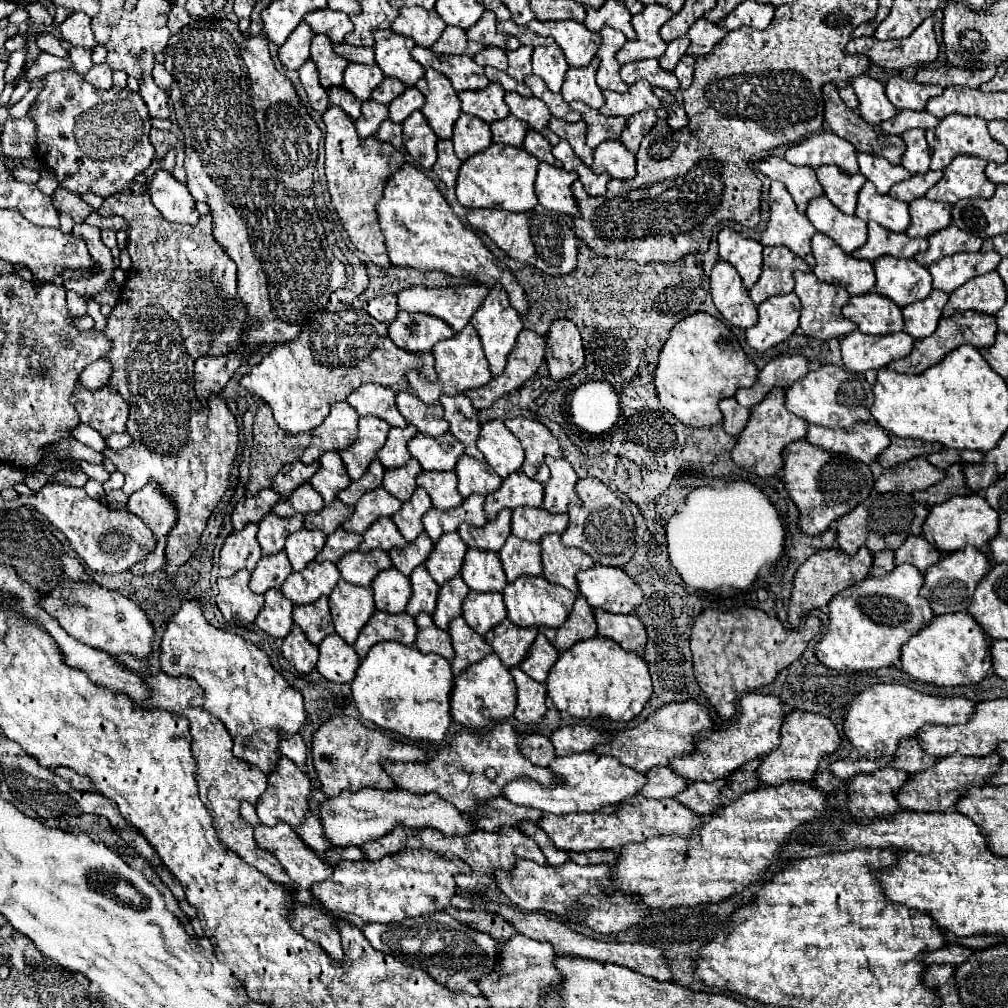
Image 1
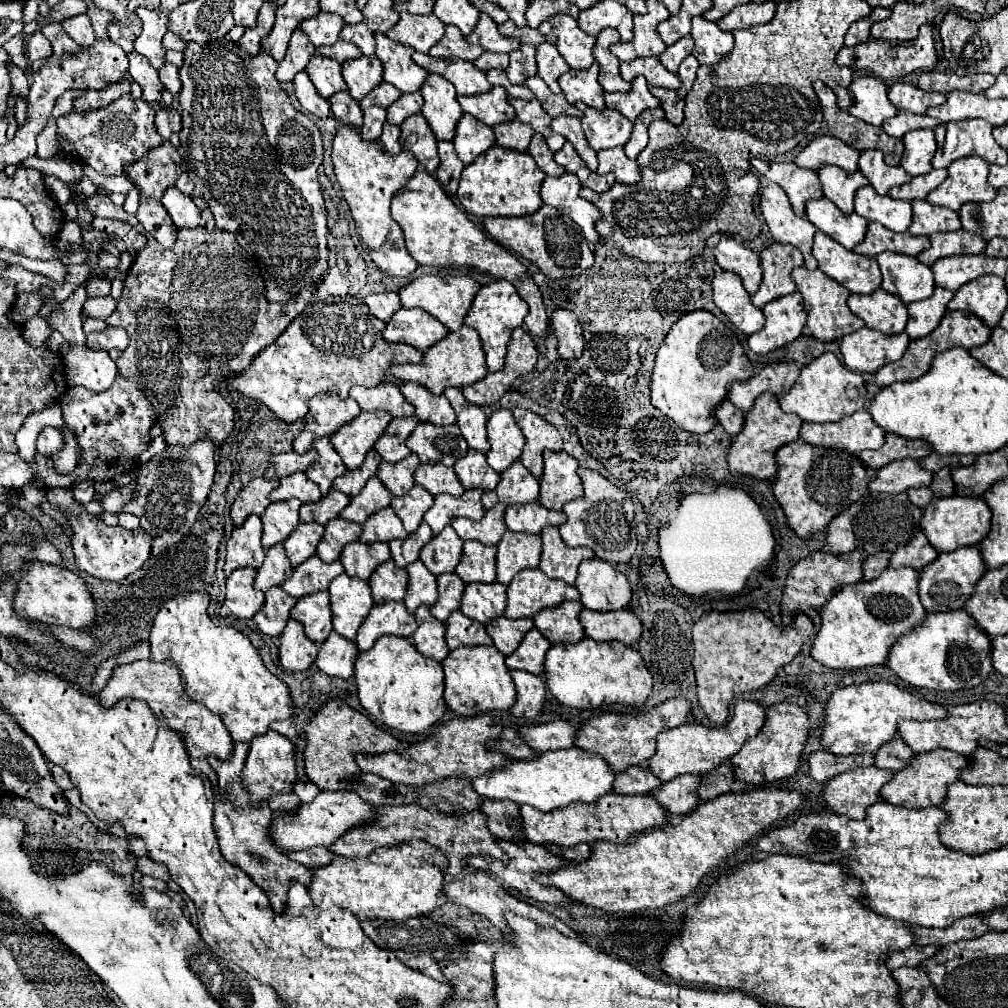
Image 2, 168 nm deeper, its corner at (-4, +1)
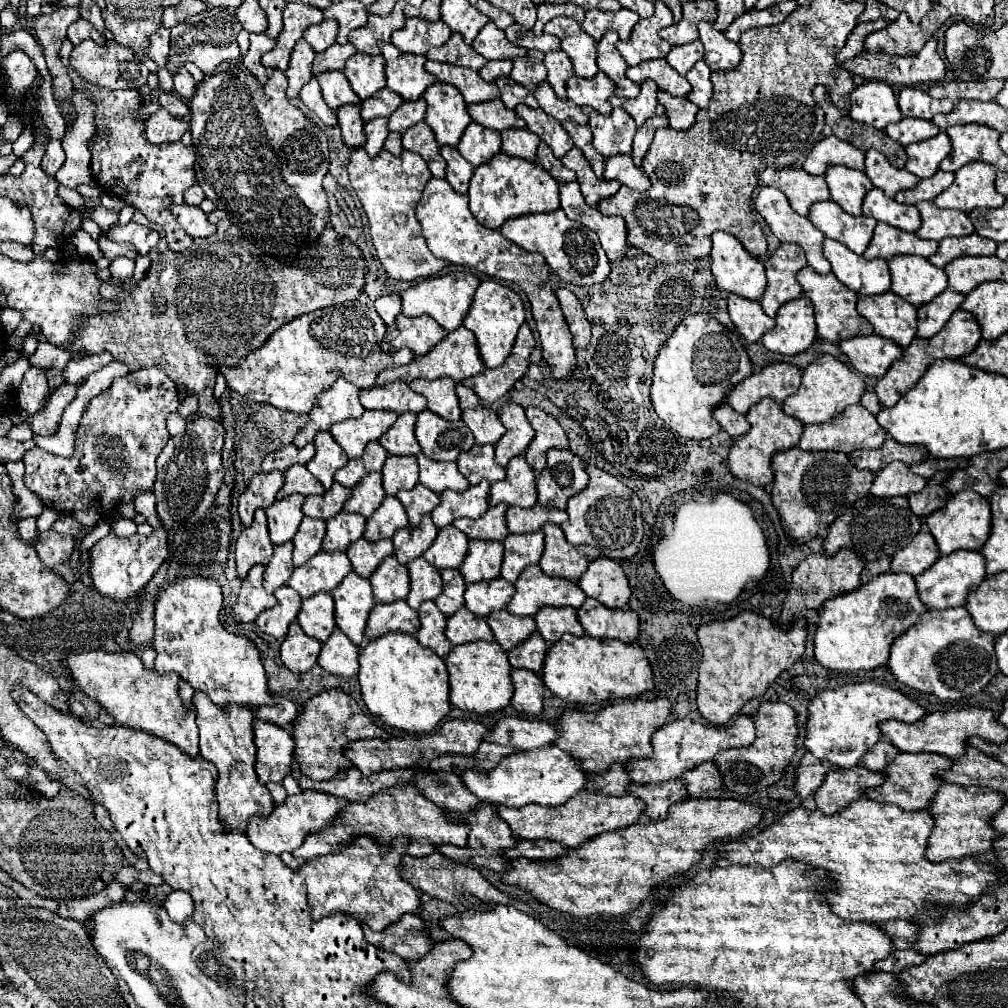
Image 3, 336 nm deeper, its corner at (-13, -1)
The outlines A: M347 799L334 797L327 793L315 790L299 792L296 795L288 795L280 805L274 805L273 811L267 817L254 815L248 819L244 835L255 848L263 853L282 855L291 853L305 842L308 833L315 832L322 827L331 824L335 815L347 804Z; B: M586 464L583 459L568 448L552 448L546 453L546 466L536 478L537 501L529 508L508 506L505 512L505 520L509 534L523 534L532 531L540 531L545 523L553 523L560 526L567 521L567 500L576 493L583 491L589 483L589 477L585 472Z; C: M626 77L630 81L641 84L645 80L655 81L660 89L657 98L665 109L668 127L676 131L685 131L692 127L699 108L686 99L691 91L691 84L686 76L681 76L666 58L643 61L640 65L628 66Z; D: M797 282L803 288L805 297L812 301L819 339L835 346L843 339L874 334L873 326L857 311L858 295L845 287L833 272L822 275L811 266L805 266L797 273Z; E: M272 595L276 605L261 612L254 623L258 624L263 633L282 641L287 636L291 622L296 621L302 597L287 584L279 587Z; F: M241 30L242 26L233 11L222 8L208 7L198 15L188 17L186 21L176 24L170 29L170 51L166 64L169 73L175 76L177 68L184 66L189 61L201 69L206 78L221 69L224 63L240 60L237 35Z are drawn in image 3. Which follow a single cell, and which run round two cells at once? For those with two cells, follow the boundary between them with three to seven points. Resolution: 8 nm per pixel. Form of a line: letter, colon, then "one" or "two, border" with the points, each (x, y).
A: one
B: two, border (538, 503), (552, 506), (565, 510)
C: two, border (660, 90), (673, 94), (685, 97)
D: one
E: one
F: one

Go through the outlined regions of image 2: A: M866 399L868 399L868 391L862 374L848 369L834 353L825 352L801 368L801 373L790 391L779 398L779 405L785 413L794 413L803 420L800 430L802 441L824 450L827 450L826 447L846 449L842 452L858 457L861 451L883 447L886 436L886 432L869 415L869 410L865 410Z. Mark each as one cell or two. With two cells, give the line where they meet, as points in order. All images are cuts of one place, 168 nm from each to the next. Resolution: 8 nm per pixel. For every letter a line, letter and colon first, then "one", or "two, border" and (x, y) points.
A: two, border (864, 410), (857, 410), (834, 421), (803, 422)

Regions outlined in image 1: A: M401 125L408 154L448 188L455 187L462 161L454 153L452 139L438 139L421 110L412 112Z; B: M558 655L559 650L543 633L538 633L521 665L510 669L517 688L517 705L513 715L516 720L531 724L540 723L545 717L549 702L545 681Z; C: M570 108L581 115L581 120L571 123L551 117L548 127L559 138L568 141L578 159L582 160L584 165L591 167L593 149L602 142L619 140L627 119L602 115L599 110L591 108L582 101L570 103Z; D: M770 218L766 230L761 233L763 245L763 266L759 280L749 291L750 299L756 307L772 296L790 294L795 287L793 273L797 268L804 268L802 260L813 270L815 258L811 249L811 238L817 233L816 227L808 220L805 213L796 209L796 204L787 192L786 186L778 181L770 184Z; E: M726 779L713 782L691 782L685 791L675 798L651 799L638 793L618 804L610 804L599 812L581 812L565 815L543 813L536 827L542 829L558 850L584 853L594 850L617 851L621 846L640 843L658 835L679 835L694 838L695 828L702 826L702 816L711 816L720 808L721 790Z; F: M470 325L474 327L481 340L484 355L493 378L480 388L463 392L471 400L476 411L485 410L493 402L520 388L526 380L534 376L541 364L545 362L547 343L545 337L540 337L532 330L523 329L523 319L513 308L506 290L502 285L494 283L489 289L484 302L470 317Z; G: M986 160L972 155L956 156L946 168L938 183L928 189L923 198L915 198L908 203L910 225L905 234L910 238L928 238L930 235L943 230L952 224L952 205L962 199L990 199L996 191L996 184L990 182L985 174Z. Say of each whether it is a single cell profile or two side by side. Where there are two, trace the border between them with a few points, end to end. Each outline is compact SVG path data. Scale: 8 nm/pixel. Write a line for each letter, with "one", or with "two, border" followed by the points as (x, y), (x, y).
A: two, border (438, 139), (436, 143), (436, 158), (430, 168), (431, 170)
B: two, border (518, 667), (532, 678), (544, 683)
C: two, border (582, 119), (586, 127), (585, 143), (592, 149)
D: two, border (763, 247), (765, 245), (784, 245), (791, 249), (801, 260)
E: two, border (675, 798), (687, 807), (699, 815)
F: two, border (523, 329), (517, 334), (515, 346), (506, 356), (506, 363), (501, 373), (493, 377)
G: two, border (924, 197), (945, 201), (951, 205)

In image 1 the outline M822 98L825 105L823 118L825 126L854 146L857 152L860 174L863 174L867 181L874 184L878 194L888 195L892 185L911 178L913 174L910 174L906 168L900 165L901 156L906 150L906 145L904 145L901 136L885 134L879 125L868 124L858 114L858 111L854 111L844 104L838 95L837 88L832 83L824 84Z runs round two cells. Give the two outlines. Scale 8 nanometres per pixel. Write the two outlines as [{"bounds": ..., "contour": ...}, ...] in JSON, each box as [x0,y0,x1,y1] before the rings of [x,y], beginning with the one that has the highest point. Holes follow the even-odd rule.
[{"bounds":[822,83,906,164],"contour":[[[832,83],[824,84],[822,98],[825,105],[823,121],[828,130],[840,136],[840,138],[847,140],[849,144],[854,146],[857,153],[883,156],[883,158],[887,158],[890,164],[900,164],[901,156],[906,150],[906,145],[904,145],[904,140],[902,140],[901,136],[885,134],[879,125],[868,124],[868,122],[863,120],[862,116],[858,114],[858,111],[854,111],[844,104],[844,101],[842,101],[838,95],[837,88],[835,88]]]},{"bounds":[857,153,913,195],"contour":[[[857,153],[857,161],[860,174],[874,184],[878,194],[888,195],[892,185],[910,179],[913,175],[900,164],[890,164],[883,156]]]}]

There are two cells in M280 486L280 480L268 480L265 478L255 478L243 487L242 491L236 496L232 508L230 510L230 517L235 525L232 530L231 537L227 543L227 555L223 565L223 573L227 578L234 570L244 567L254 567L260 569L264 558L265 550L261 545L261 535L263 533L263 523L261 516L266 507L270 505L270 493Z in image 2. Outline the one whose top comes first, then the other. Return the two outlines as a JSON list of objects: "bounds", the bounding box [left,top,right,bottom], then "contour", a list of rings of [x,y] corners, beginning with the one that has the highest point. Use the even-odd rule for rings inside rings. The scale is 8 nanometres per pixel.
[{"bounds":[230,478,280,527],"contour":[[[255,478],[243,487],[230,510],[230,517],[235,527],[242,527],[250,515],[262,516],[271,503],[270,493],[278,486],[280,486],[280,480]]]},{"bounds":[223,515,265,578],"contour":[[[250,515],[242,527],[235,527],[227,543],[227,555],[223,565],[223,573],[227,578],[234,570],[244,567],[260,569],[265,550],[261,545],[263,523],[261,516]]]}]

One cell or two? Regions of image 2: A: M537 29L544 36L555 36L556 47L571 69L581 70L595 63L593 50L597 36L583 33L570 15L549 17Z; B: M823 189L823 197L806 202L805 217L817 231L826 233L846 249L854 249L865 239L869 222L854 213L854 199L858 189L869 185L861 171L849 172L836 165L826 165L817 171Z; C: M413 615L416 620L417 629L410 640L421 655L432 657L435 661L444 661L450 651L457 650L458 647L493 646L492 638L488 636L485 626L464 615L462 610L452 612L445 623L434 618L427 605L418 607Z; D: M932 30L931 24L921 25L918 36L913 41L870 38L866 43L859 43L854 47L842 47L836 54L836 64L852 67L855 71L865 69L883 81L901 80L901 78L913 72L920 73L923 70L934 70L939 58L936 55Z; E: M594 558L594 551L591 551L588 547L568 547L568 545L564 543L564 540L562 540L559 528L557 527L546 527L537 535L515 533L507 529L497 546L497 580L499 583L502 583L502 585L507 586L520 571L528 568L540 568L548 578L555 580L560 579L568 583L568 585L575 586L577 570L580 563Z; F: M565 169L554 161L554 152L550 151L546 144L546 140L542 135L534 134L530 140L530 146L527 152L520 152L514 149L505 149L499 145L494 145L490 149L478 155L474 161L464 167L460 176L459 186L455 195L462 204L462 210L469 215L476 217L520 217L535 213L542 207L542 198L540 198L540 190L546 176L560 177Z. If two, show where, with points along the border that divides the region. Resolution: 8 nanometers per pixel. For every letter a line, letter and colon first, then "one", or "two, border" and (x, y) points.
A: one
B: two, border (823, 196), (840, 210), (847, 213), (853, 212)
C: two, border (445, 623), (445, 642), (449, 651)
D: one
E: two, border (539, 533), (542, 546), (539, 567)
F: two, border (526, 152), (535, 164), (547, 175)

